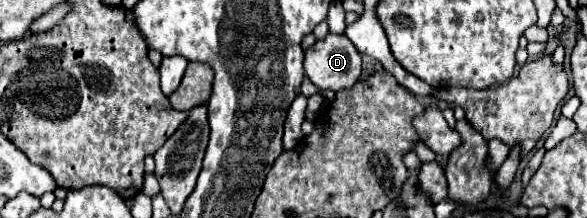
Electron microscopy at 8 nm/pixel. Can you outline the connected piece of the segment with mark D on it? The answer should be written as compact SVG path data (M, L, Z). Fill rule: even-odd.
M330 33L306 51L304 71L318 89L348 89L360 77L360 53L346 35Z

